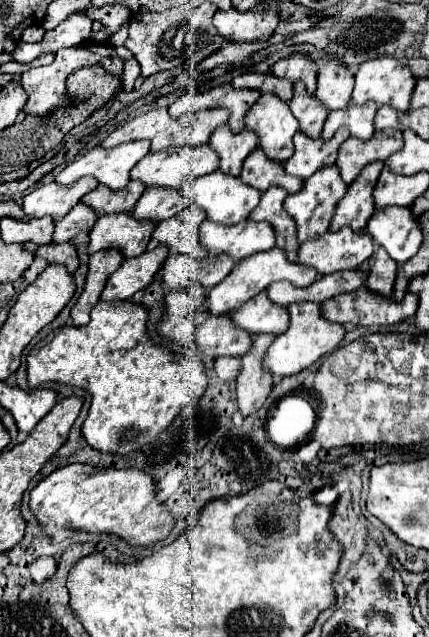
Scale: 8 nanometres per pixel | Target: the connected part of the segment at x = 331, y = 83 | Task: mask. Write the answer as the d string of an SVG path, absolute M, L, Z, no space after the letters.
M327 59L319 69L317 83L317 99L327 105L327 109L341 109L351 101L353 91L353 75L347 65L339 59Z

